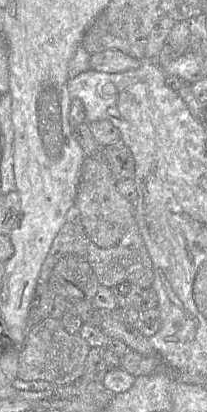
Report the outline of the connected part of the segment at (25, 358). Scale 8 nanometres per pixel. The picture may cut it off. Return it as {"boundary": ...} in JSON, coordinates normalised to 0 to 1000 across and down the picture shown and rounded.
{"boundary":[[[232,769],[135,799],[92,854],[82,917],[111,925],[208,922],[256,934],[377,930],[401,915],[435,847],[440,840],[382,811],[324,808],[295,777]]]}

